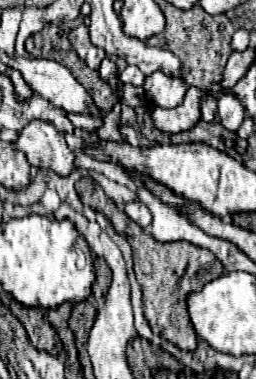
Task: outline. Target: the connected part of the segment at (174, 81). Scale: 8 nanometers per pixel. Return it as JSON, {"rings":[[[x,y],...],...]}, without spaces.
{"rings":[[[154,72],[144,82],[146,96],[160,108],[174,108],[184,100],[188,84],[180,76],[166,76],[164,72]]]}

